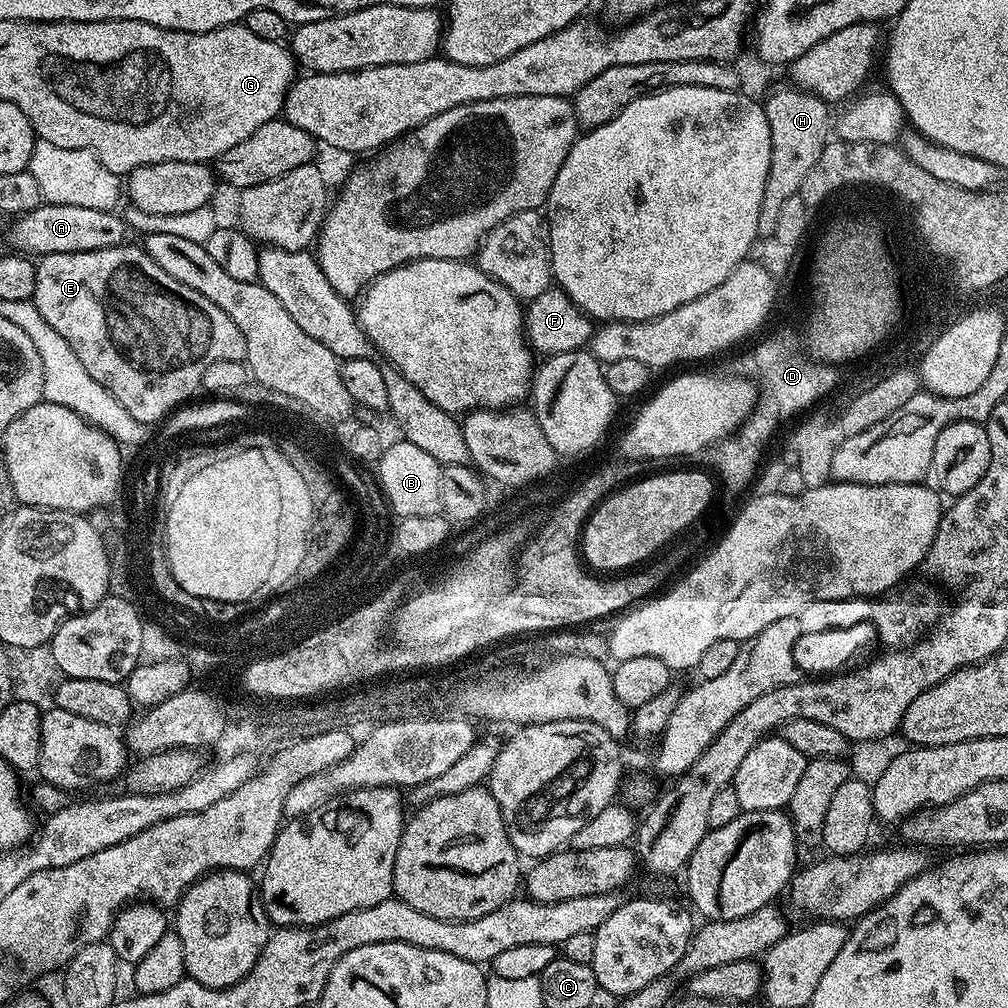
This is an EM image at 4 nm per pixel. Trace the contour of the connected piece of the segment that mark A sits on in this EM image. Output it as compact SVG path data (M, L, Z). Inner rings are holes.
M41 203L34 211L17 217L10 230L10 242L15 251L28 256L50 253L80 253L86 250L113 248L126 239L127 223L115 211L104 211L81 206Z

